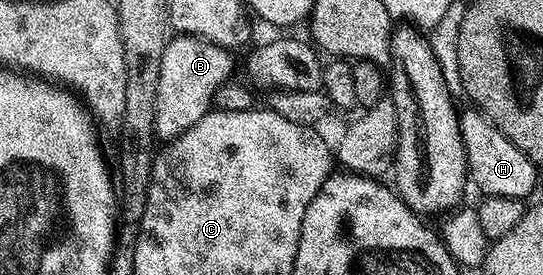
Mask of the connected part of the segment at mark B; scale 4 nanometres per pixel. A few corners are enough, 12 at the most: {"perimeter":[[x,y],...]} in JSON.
{"perimeter":[[175,34],[161,56],[155,137],[174,142],[234,75],[230,50]]}

